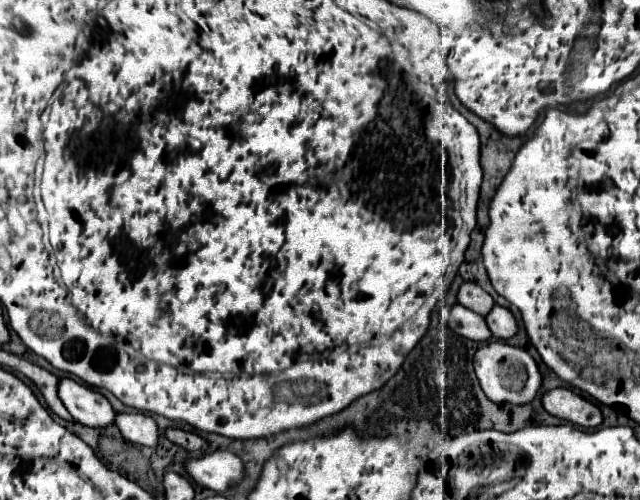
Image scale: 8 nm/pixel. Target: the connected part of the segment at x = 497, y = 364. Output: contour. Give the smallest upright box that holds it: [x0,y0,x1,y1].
[474,341,542,405]

